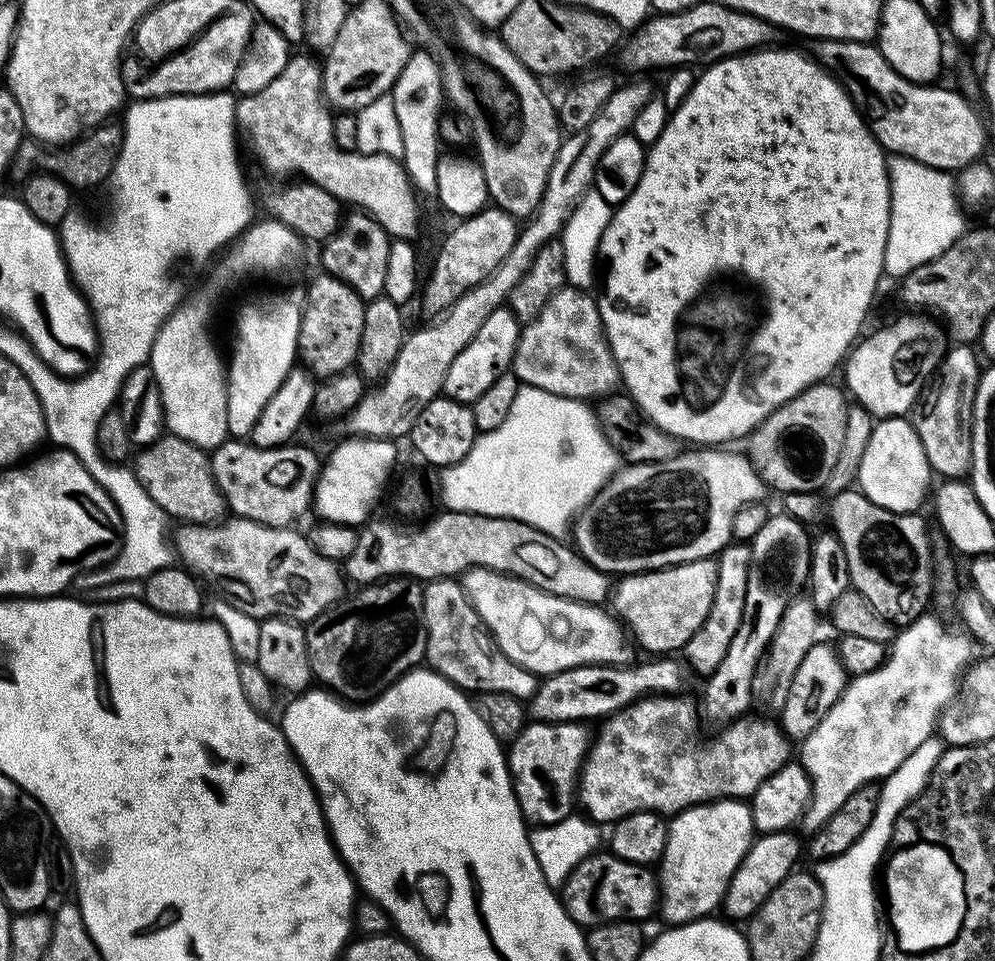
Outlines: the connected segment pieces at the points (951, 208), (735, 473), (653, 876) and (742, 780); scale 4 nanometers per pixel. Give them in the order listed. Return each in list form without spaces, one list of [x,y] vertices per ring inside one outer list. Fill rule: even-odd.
[[[892,156],[888,160],[888,177],[890,178],[890,230],[886,238],[884,255],[884,276],[903,278],[918,266],[938,258],[950,245],[966,231],[964,224],[965,209],[958,199],[958,188],[953,177],[947,172],[914,162],[914,158]]]
[[[700,446],[695,450],[682,450],[678,453],[674,458],[670,458],[666,462],[658,462],[657,464],[628,464],[627,466],[621,467],[619,471],[617,471],[616,475],[609,480],[608,485],[604,487],[600,493],[589,502],[588,507],[584,509],[583,512],[580,513],[579,516],[576,517],[574,521],[574,533],[576,532],[576,540],[574,539],[574,547],[580,555],[587,558],[598,570],[602,570],[603,572],[609,574],[635,574],[637,572],[654,572],[657,568],[671,568],[674,564],[685,564],[686,562],[694,562],[695,560],[707,560],[709,558],[716,558],[720,555],[725,547],[729,544],[733,543],[734,537],[732,535],[732,527],[734,526],[734,518],[735,515],[738,514],[740,510],[747,504],[754,504],[760,501],[763,501],[765,498],[764,492],[766,493],[766,485],[764,483],[763,478],[757,474],[756,467],[753,466],[751,462],[749,462],[747,455],[741,454],[740,456],[736,452],[724,452],[728,450],[721,450],[716,446]]]
[[[608,850],[597,851],[578,862],[562,885],[563,906],[572,921],[581,926],[609,924],[615,920],[644,922],[652,911],[657,911],[659,898],[658,876],[649,865],[626,862]]]
[[[685,694],[673,695],[647,695],[643,699],[634,701],[627,708],[621,709],[609,715],[603,721],[605,723],[600,728],[600,733],[595,733],[594,739],[588,749],[587,756],[584,759],[583,768],[580,769],[578,777],[578,804],[585,808],[587,819],[595,822],[600,826],[608,826],[617,820],[621,820],[623,816],[629,816],[635,812],[658,812],[665,817],[671,818],[677,812],[685,812],[687,808],[692,808],[696,804],[708,804],[711,800],[744,800],[745,798],[752,797],[758,790],[758,786],[762,786],[762,782],[766,778],[770,778],[778,770],[782,770],[782,766],[789,763],[791,754],[793,755],[794,748],[791,748],[790,739],[781,725],[775,719],[763,720],[760,716],[752,716],[753,714],[745,714],[721,727],[720,732],[713,738],[709,744],[704,744],[699,748],[696,745],[696,727],[702,724],[701,717],[698,715],[698,704],[691,700],[690,697],[684,696]]]

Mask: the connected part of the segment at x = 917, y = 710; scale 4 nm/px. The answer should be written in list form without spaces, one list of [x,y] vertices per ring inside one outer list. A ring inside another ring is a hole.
[[[930,615],[917,617],[920,624],[913,621],[910,627],[901,627],[887,649],[884,663],[872,673],[853,675],[834,706],[830,707],[818,726],[799,745],[798,763],[812,780],[812,803],[804,809],[802,817],[806,833],[813,834],[823,828],[834,810],[838,810],[838,806],[842,806],[850,794],[854,794],[864,784],[883,781],[937,731],[940,716],[956,696],[958,681],[965,669],[973,663],[974,656],[952,656],[952,640],[944,636],[945,621]],[[932,667],[936,667],[936,680],[932,680]]]

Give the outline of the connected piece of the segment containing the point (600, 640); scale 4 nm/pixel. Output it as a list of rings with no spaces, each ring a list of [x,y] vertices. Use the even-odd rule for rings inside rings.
[[[489,568],[468,569],[463,573],[462,583],[468,600],[474,606],[474,610],[478,610],[482,622],[498,642],[506,658],[510,658],[518,666],[536,673],[541,678],[554,676],[557,672],[570,670],[572,667],[586,667],[590,664],[624,666],[633,659],[631,658],[633,645],[626,635],[623,623],[603,607],[558,598],[554,594],[543,592],[541,588],[534,587],[533,584],[527,584],[517,576],[507,576]]]

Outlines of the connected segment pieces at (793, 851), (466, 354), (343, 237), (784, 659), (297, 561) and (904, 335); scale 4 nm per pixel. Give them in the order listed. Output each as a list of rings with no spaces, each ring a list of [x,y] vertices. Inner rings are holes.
[[[792,830],[766,832],[753,839],[752,845],[748,847],[748,853],[744,855],[738,866],[738,870],[734,870],[728,883],[728,892],[724,895],[722,912],[725,912],[723,915],[729,921],[747,921],[760,909],[762,902],[766,902],[766,898],[770,898],[774,886],[778,886],[778,882],[782,882],[782,878],[786,878],[797,867],[796,859],[799,858],[800,852],[802,856],[802,840],[800,844],[799,838],[794,833],[795,831]]]
[[[506,306],[490,314],[478,334],[467,344],[466,349],[454,358],[454,363],[446,376],[443,393],[452,400],[458,400],[466,405],[476,401],[479,395],[494,382],[494,378],[509,371],[514,361],[514,352],[520,340],[521,329],[519,320]]]
[[[359,210],[353,213],[353,216],[345,215],[340,229],[331,238],[323,241],[320,264],[327,275],[346,282],[365,302],[369,302],[384,295],[386,266],[392,240],[388,231],[373,216]]]
[[[806,596],[802,597],[797,597],[789,603],[780,619],[778,630],[775,631],[775,636],[764,653],[759,670],[756,671],[754,682],[751,683],[753,699],[758,702],[760,700],[766,707],[774,709],[774,712],[783,708],[798,666],[811,646],[818,640],[816,632],[819,615],[811,599]]]
[[[241,516],[210,524],[184,522],[179,527],[176,536],[174,532],[174,552],[184,559],[183,567],[201,581],[209,580],[224,600],[257,621],[283,616],[307,622],[345,595],[341,565],[322,558],[307,535],[295,532],[295,527],[275,528]]]
[[[908,315],[912,316],[898,317],[893,324],[878,329],[873,336],[865,335],[849,351],[843,365],[843,383],[851,399],[873,418],[907,417],[920,391],[933,379],[950,347],[949,337],[931,315]]]

